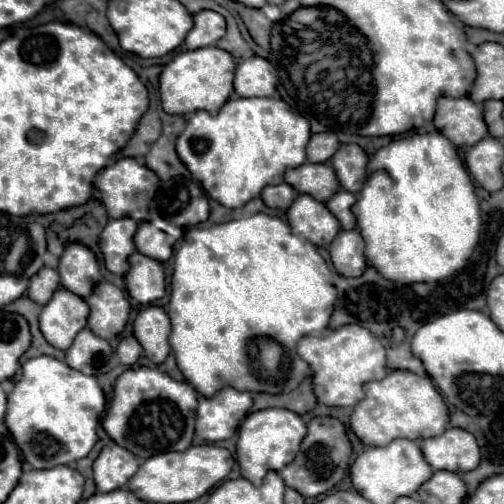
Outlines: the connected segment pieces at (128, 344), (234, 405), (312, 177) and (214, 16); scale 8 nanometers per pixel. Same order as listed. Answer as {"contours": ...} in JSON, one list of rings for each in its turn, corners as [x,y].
{"contours":[[[[129,335],[129,337],[121,339],[115,353],[117,353],[117,357],[121,359],[123,365],[133,365],[141,357],[141,345],[137,343],[137,339],[133,335]]],[[[233,387],[217,391],[217,395],[211,399],[199,397],[195,433],[209,443],[229,439],[235,435],[241,419],[247,415],[251,405],[251,393],[235,391]]],[[[303,163],[301,167],[289,169],[285,173],[285,183],[323,203],[339,191],[339,181],[329,163]]],[[[199,11],[193,15],[193,29],[185,37],[187,49],[201,49],[213,45],[225,35],[225,19],[215,11]]]]}

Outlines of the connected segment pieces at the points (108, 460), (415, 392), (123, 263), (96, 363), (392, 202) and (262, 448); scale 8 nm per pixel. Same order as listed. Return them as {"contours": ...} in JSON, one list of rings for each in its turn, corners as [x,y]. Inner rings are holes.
{"contours":[[[[117,443],[103,447],[93,463],[93,479],[97,491],[113,491],[127,485],[127,481],[135,475],[137,467],[139,461],[131,451],[117,447]]],[[[391,371],[385,379],[369,381],[363,387],[365,399],[355,405],[349,425],[365,445],[389,445],[399,437],[413,441],[427,439],[433,435],[441,435],[441,431],[445,431],[445,425],[449,423],[447,405],[427,377],[419,377],[411,371]]],[[[131,217],[111,219],[99,235],[99,249],[105,259],[105,267],[111,273],[125,275],[129,269],[127,257],[135,251],[133,235],[137,231],[137,221]]],[[[89,327],[77,333],[73,345],[65,353],[65,361],[69,367],[93,377],[105,375],[109,371],[111,359],[113,359],[113,349],[109,341],[93,335]]],[[[433,131],[433,133],[413,133],[409,137],[401,137],[401,139],[395,139],[391,141],[387,147],[381,147],[373,157],[371,161],[367,163],[367,167],[381,167],[381,169],[373,169],[373,171],[367,171],[365,175],[365,187],[361,189],[359,193],[359,199],[357,203],[353,205],[353,215],[357,217],[357,227],[365,239],[365,257],[369,261],[369,265],[373,265],[385,279],[389,281],[397,281],[397,283],[403,283],[403,285],[411,285],[411,283],[431,283],[431,281],[439,281],[439,279],[445,279],[445,277],[451,277],[455,275],[459,269],[463,269],[463,265],[467,263],[467,259],[471,257],[477,241],[479,241],[479,231],[481,231],[481,213],[479,213],[479,199],[475,195],[475,189],[473,189],[473,183],[471,183],[471,177],[467,175],[459,155],[457,155],[457,149],[453,143],[449,143],[449,139],[445,139],[445,135],[441,135],[439,131]]],[[[261,409],[249,413],[241,423],[237,441],[237,461],[241,467],[241,475],[249,479],[253,485],[261,485],[267,471],[279,471],[295,459],[297,447],[301,445],[305,431],[307,427],[303,419],[287,409]]]]}

